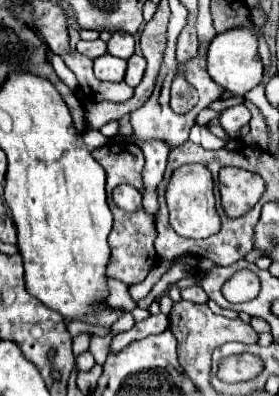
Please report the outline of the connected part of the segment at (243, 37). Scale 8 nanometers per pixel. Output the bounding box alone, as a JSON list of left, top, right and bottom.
[207,28,263,98]

